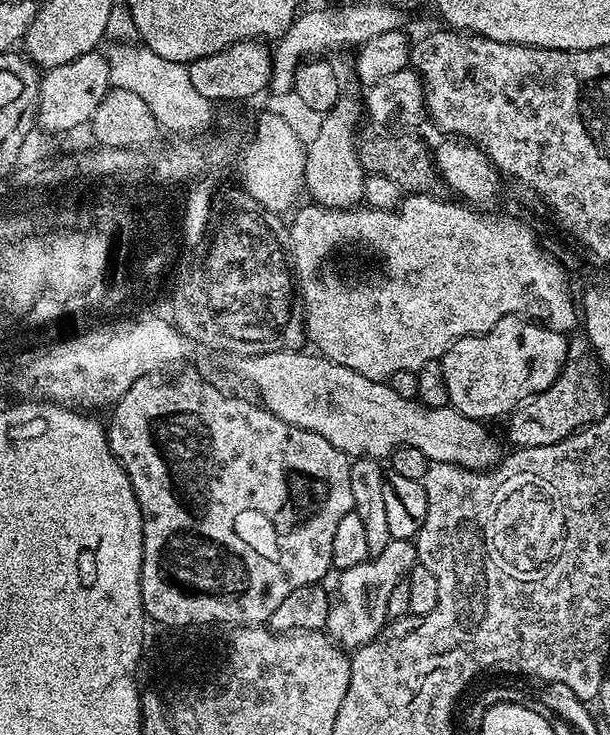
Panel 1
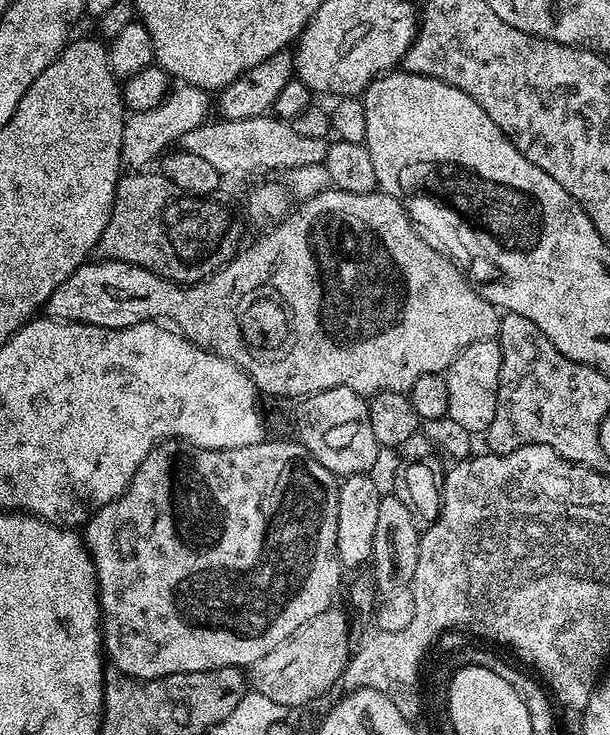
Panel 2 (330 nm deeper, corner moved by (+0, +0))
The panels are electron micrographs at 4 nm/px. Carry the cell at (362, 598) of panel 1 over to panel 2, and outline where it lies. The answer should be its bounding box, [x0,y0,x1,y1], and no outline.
[250,606,353,710]

